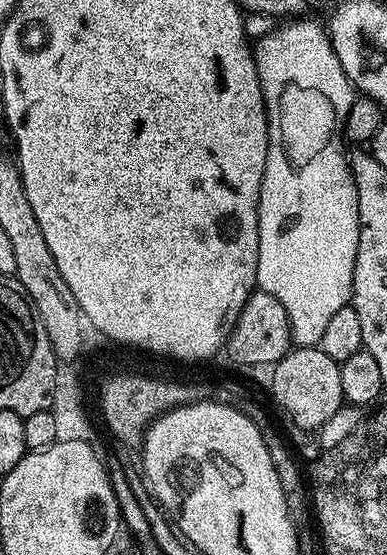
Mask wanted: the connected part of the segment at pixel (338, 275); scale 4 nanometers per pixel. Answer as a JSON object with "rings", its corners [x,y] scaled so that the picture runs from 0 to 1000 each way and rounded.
{"rings":[[[770,32],[757,40],[739,40],[731,50],[718,50],[711,58],[698,58],[677,74],[654,81],[656,110],[661,112],[661,126],[672,141],[672,162],[682,169],[682,191],[687,193],[687,218],[693,220],[693,285],[682,299],[682,321],[672,335],[672,357],[667,359],[667,510],[664,517],[680,526],[703,530],[703,537],[713,537],[724,544],[724,551],[734,551],[734,559],[744,566],[744,580],[749,582],[749,609],[767,625],[806,627],[822,622],[827,609],[837,609],[837,593],[850,575],[868,566],[868,559],[897,553],[907,546],[910,528],[915,523],[915,481],[920,479],[920,458],[925,456],[925,431],[930,429],[930,414],[925,413],[925,344],[920,342],[920,328],[915,317],[904,312],[904,292],[899,286],[899,259],[889,250],[894,236],[894,214],[899,213],[899,198],[910,198],[910,184],[920,171],[920,160],[904,150],[899,133],[889,133],[889,119],[879,119],[879,105],[868,105],[868,90],[858,90],[858,76],[853,74],[850,56],[840,49],[832,50],[811,36],[780,36],[791,32]]]}

